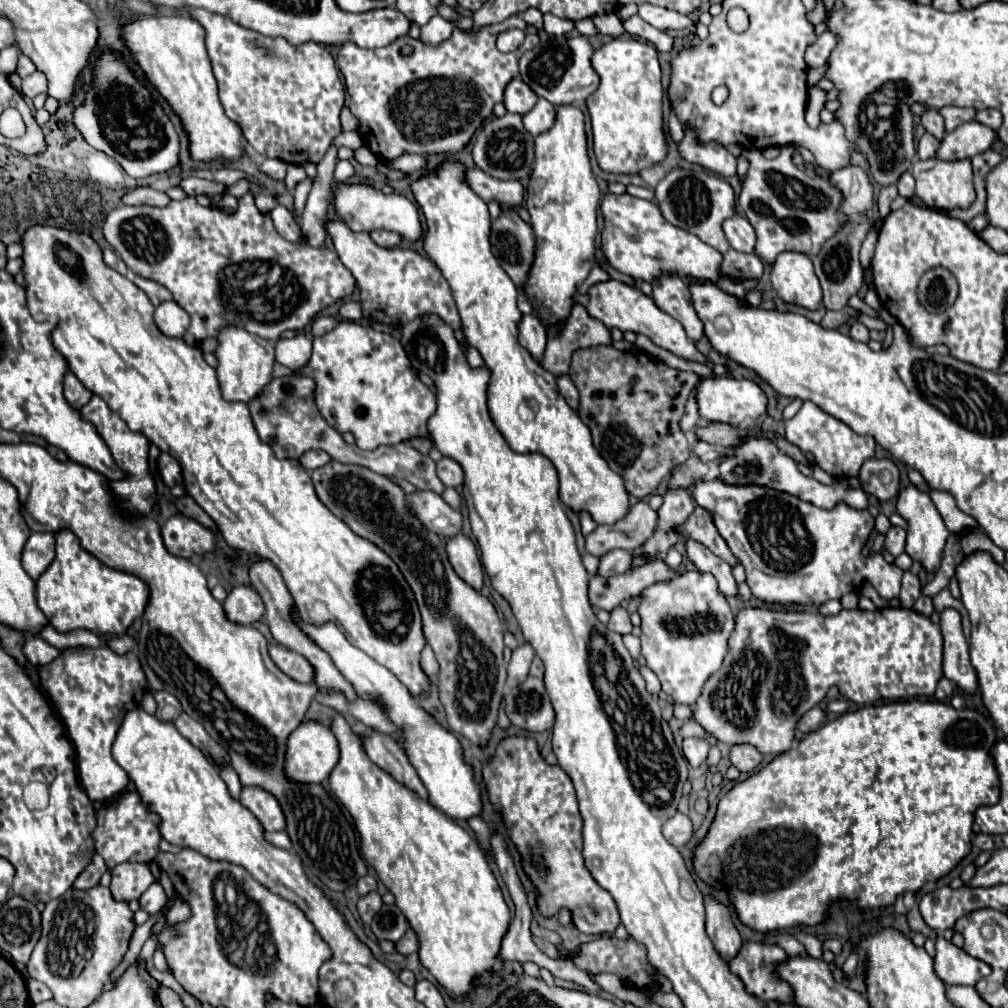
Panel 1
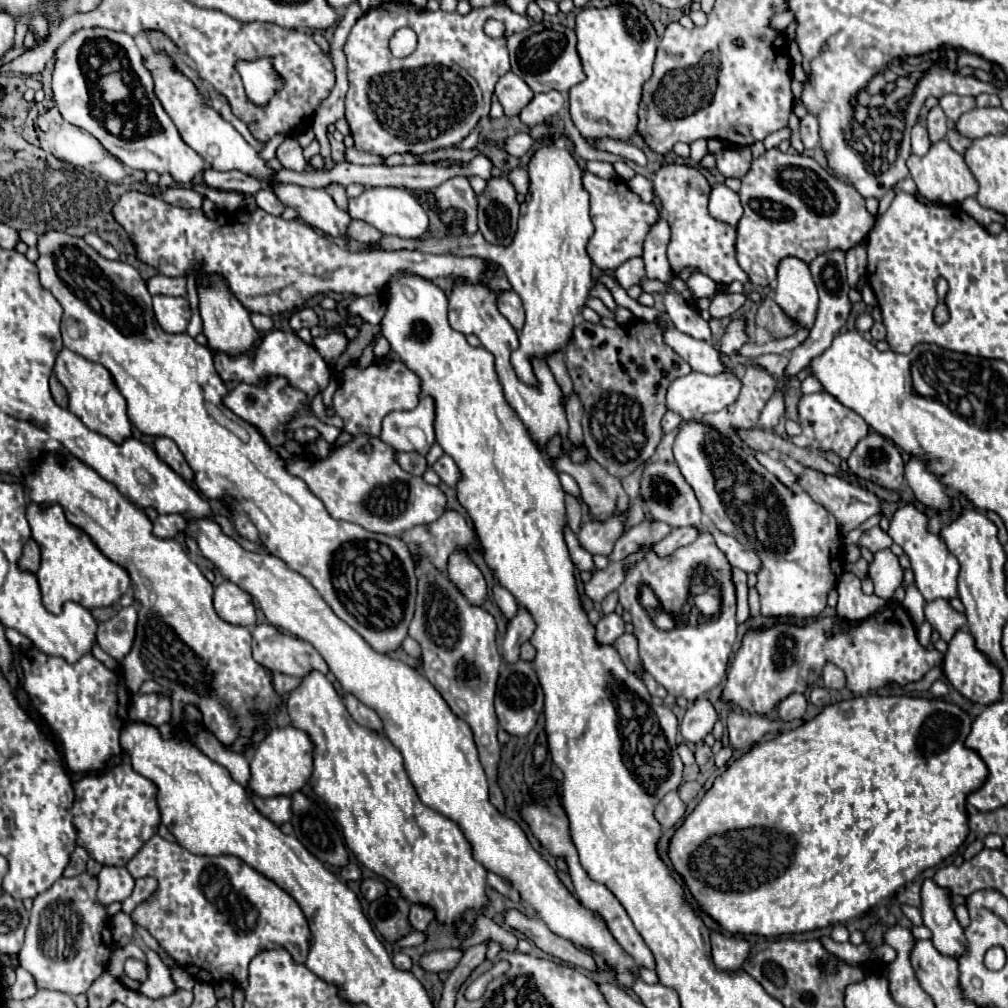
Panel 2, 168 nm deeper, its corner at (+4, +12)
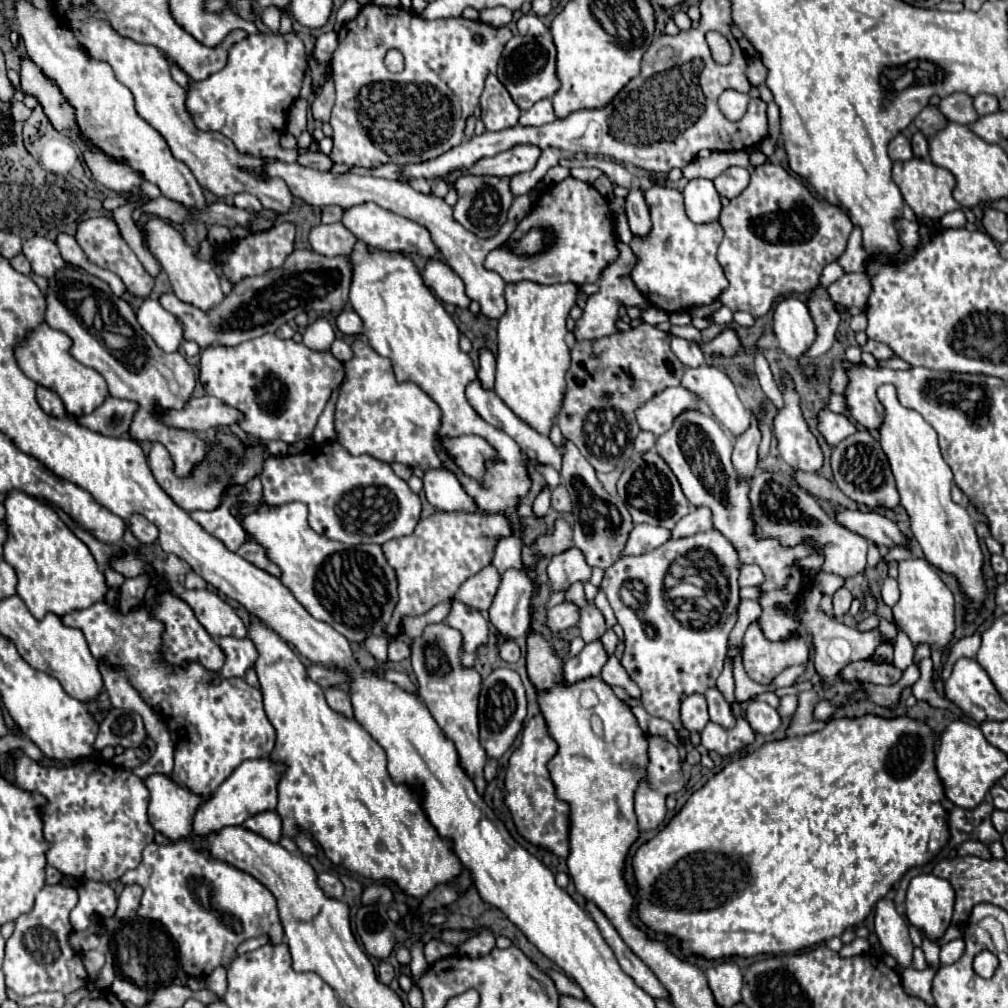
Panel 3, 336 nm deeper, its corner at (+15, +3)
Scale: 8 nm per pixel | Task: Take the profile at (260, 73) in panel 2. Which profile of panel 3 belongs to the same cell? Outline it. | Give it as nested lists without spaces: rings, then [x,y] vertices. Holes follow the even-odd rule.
[[[253,33],[233,43],[227,65],[203,81],[189,81],[187,113],[201,131],[217,131],[233,141],[239,153],[263,161],[295,163],[297,151],[281,149],[279,137],[287,127],[287,113],[299,97],[309,67],[305,43],[297,33]]]

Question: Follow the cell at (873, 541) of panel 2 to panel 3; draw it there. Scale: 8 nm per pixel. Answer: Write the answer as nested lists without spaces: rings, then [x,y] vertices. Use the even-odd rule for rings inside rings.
[[[761,471],[753,477],[749,489],[751,501],[751,519],[759,539],[777,539],[781,547],[795,547],[807,541],[813,541],[815,555],[823,557],[821,571],[835,573],[839,577],[855,577],[867,567],[867,541],[841,527],[813,495],[801,489],[793,477],[783,473]]]

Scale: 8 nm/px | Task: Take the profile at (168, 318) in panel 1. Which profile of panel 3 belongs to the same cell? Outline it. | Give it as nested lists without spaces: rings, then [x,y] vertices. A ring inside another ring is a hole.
[[[145,299],[137,311],[137,321],[155,345],[167,353],[177,351],[183,339],[179,321],[155,299]]]

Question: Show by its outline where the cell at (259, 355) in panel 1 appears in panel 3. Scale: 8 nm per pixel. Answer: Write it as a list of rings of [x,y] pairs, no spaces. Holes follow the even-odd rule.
[[[151,215],[143,225],[143,237],[149,253],[155,257],[155,261],[163,267],[163,271],[169,277],[169,283],[173,287],[173,293],[191,305],[197,305],[199,309],[211,309],[213,305],[221,303],[223,291],[219,287],[219,277],[213,269],[213,265],[205,259],[199,259],[195,249],[185,241],[185,237],[175,229],[173,223]]]

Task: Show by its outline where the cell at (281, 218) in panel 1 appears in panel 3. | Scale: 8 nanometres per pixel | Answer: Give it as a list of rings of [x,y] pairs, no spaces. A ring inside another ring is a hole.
[[[237,193],[233,201],[235,201],[235,207],[241,207],[241,209],[249,209],[249,211],[263,209],[261,201],[257,201],[257,197],[253,197],[251,193]]]

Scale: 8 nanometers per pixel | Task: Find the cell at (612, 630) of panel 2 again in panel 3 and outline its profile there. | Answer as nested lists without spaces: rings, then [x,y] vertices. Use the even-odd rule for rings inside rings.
[[[601,641],[585,645],[585,649],[573,657],[567,659],[561,667],[561,683],[563,685],[573,685],[577,681],[583,681],[587,677],[599,677],[601,667],[607,663],[605,649]]]

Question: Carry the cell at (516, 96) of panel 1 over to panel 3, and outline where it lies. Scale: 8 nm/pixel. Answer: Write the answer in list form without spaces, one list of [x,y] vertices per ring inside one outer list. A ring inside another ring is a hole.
[[[487,77],[485,91],[481,95],[481,121],[487,131],[501,131],[515,127],[521,111],[509,97],[507,89],[497,77]]]

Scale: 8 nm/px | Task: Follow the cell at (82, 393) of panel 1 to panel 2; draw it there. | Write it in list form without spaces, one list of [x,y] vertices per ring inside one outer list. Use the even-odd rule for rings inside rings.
[[[56,374],[50,378],[50,392],[52,392],[56,404],[60,404],[62,408],[68,406],[68,392],[66,392],[66,388],[60,384],[60,380],[56,378]]]

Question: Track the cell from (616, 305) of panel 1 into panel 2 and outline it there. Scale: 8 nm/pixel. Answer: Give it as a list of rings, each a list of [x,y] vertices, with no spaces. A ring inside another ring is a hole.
[[[660,314],[656,316],[654,320],[658,324],[658,328],[662,328],[662,336],[664,336],[664,342],[678,354],[682,356],[690,366],[692,370],[696,372],[704,372],[704,374],[716,374],[716,372],[722,372],[726,370],[720,362],[720,354],[718,350],[714,350],[714,346],[706,340],[696,340],[684,332],[680,332],[670,320],[666,314]]]

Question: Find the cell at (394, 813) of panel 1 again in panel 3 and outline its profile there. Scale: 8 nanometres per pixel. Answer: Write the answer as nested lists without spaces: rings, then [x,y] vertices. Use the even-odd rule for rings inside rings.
[[[251,617],[247,637],[259,653],[253,667],[259,677],[265,713],[277,731],[275,747],[269,757],[275,763],[285,765],[285,771],[277,781],[275,809],[283,819],[283,835],[295,837],[299,829],[311,831],[335,865],[343,865],[369,879],[391,879],[413,897],[425,897],[435,885],[449,881],[449,877],[461,869],[461,861],[453,853],[453,841],[441,837],[427,819],[421,807],[423,793],[409,785],[393,783],[387,773],[385,751],[355,719],[349,719],[327,705],[321,685],[309,679],[307,667],[271,627],[261,619]]]

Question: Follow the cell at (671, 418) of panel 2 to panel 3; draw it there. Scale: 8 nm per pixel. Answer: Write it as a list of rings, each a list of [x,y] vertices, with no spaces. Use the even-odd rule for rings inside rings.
[[[641,431],[641,433],[637,435],[637,439],[635,439],[633,451],[635,451],[635,453],[645,453],[645,451],[649,451],[649,449],[653,449],[653,447],[655,447],[655,437],[653,437],[653,433]]]

